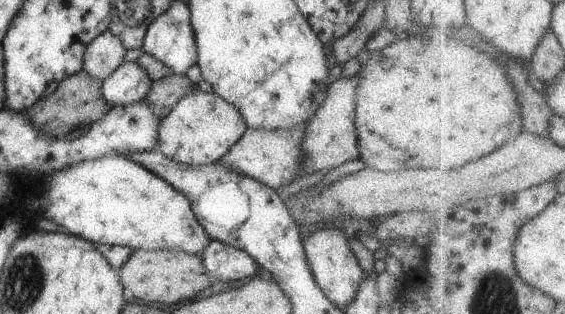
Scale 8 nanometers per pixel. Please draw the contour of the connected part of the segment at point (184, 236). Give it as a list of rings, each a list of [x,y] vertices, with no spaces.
[[[103,155],[57,171],[47,189],[39,197],[27,199],[27,205],[39,213],[38,219],[53,221],[70,234],[79,235],[95,244],[125,246],[133,250],[179,249],[201,255],[210,240],[205,229],[197,223],[191,203],[183,193],[175,191],[167,181],[124,156]]]

